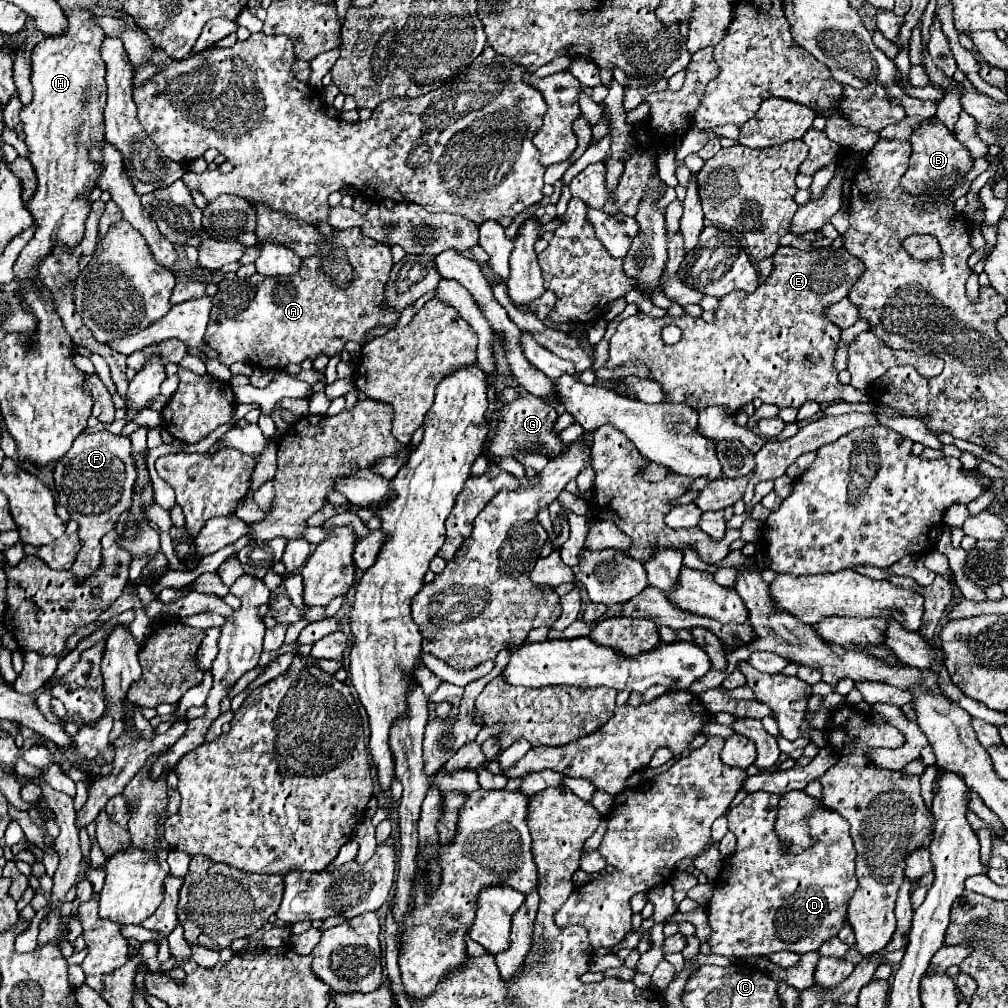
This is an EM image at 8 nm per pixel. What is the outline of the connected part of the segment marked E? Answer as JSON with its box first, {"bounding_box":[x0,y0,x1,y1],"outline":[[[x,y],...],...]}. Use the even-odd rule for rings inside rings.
{"bounding_box":[606,245,870,415],"outline":[[[790,245],[778,247],[778,249],[776,249],[776,255],[774,255],[774,271],[772,271],[770,279],[768,279],[766,283],[762,283],[754,293],[732,291],[730,295],[726,295],[726,297],[720,301],[720,309],[716,311],[716,319],[714,319],[712,323],[706,323],[704,319],[696,319],[696,317],[690,317],[690,315],[682,315],[682,317],[670,317],[670,315],[666,315],[666,317],[662,317],[662,319],[656,319],[656,317],[650,317],[650,315],[646,315],[646,313],[642,313],[642,311],[638,311],[636,315],[624,319],[624,321],[618,325],[616,333],[612,335],[612,343],[608,343],[606,369],[616,369],[616,367],[624,365],[626,361],[640,361],[640,363],[644,363],[644,365],[650,369],[650,377],[648,377],[648,379],[656,381],[656,383],[662,387],[662,391],[666,393],[666,403],[682,403],[682,405],[688,405],[688,407],[692,407],[692,409],[696,409],[696,411],[702,411],[702,409],[706,409],[706,407],[710,407],[710,405],[724,405],[724,407],[728,409],[726,415],[736,415],[744,403],[750,403],[750,401],[756,399],[756,397],[760,397],[764,403],[774,403],[774,405],[778,405],[778,407],[796,407],[796,409],[798,409],[802,403],[806,403],[808,399],[810,399],[810,401],[816,401],[816,403],[838,403],[838,401],[866,403],[866,401],[870,401],[870,395],[868,395],[866,391],[858,391],[858,389],[852,387],[852,385],[842,385],[842,383],[838,381],[838,371],[832,369],[832,365],[834,365],[834,353],[836,353],[836,347],[838,347],[840,339],[838,339],[838,329],[836,329],[836,325],[832,325],[832,321],[828,321],[828,319],[824,317],[824,309],[828,309],[828,305],[832,305],[832,303],[844,299],[844,297],[850,293],[850,287],[852,287],[852,285],[858,281],[858,277],[862,275],[862,271],[864,271],[864,263],[862,263],[860,259],[852,257],[846,249],[834,251],[834,249],[820,249],[820,247],[816,247],[816,249],[810,249],[810,251],[802,251],[802,249],[796,249],[796,247],[790,247]],[[666,325],[676,325],[676,327],[682,329],[682,339],[680,339],[676,345],[666,345],[666,343],[660,339],[660,331],[662,331],[662,327],[666,327]]]}

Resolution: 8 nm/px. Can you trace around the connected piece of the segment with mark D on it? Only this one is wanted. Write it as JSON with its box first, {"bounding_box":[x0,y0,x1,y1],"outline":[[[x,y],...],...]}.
{"bounding_box":[706,793,858,957],"outline":[[[752,793],[748,795],[738,807],[728,811],[728,829],[736,835],[738,847],[714,883],[712,899],[706,905],[706,913],[710,919],[712,935],[708,939],[712,953],[724,957],[748,957],[748,955],[762,955],[768,957],[774,951],[794,951],[794,953],[808,953],[818,951],[820,945],[836,937],[838,931],[848,921],[848,901],[852,893],[856,893],[858,881],[854,875],[854,859],[856,851],[852,845],[852,837],[848,833],[848,821],[830,809],[818,809],[808,825],[810,835],[818,837],[818,843],[802,855],[782,855],[778,847],[778,839],[774,833],[774,819],[776,819],[776,805],[780,795],[774,793]]]}

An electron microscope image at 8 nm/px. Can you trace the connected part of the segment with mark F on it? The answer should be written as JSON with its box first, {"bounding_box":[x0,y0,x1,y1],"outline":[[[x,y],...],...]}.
{"bounding_box":[54,431,136,579],"outline":[[[82,431],[72,449],[56,463],[54,483],[58,489],[58,501],[70,511],[70,517],[78,523],[78,537],[82,549],[70,567],[78,579],[92,575],[100,565],[100,537],[112,531],[118,515],[130,509],[132,487],[136,481],[136,467],[132,461],[130,439],[110,431],[88,433]]]}

